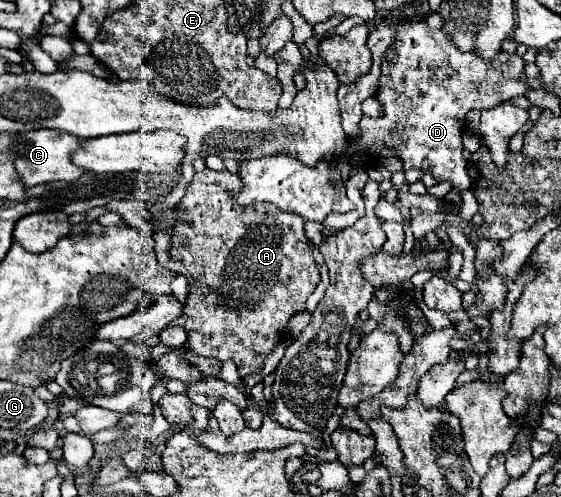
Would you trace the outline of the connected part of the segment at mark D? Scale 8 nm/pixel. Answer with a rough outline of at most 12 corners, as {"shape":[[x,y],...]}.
{"shape":[[423,20],[395,26],[377,100],[337,160],[383,148],[467,190],[469,110],[523,96],[523,58],[461,52]]}

